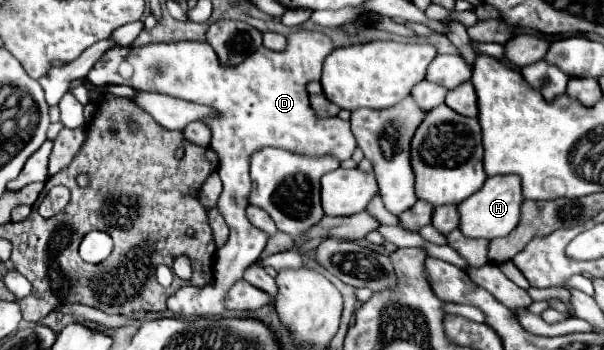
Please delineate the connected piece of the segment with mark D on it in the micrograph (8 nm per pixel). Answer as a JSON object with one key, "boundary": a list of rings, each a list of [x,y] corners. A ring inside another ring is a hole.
{"boundary":[[[297,30],[287,36],[287,50],[275,52],[265,46],[257,50],[257,66],[249,56],[237,66],[223,66],[207,42],[151,42],[139,48],[117,46],[109,50],[89,72],[87,80],[95,86],[125,84],[139,90],[155,90],[167,96],[209,104],[219,112],[219,118],[209,120],[213,132],[211,148],[219,154],[219,176],[223,180],[223,194],[219,198],[219,212],[229,226],[225,246],[217,250],[215,282],[205,288],[183,286],[169,300],[169,310],[193,318],[207,318],[225,312],[225,292],[231,284],[243,278],[249,265],[259,260],[267,238],[265,232],[253,228],[245,216],[247,198],[251,192],[249,156],[263,146],[285,148],[299,154],[323,156],[333,154],[339,160],[349,160],[355,150],[355,136],[349,122],[341,118],[319,118],[309,104],[307,84],[321,78],[321,66],[327,54],[333,52],[333,40],[319,30]]]}

